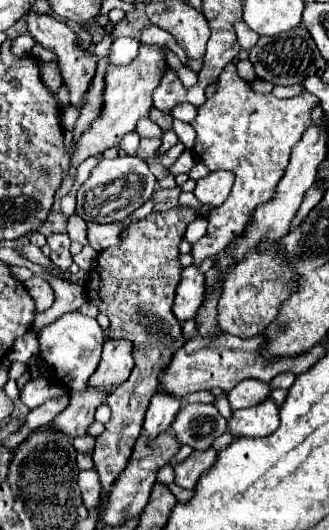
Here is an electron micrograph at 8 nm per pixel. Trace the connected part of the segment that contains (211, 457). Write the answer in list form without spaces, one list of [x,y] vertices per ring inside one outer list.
[[[209,448],[205,452],[193,452],[185,462],[175,464],[175,484],[187,490],[193,490],[199,478],[215,466],[217,460],[217,450]]]

